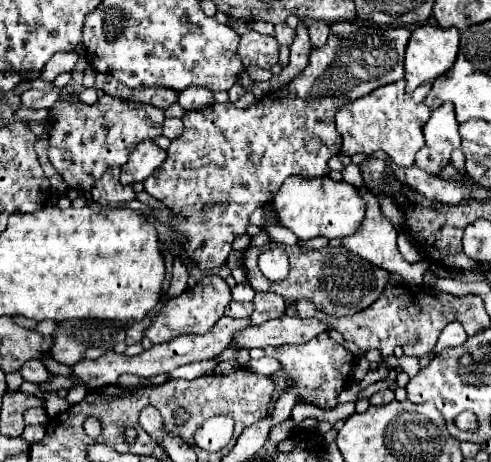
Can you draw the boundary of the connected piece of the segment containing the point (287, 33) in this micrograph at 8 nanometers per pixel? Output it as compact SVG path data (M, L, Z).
M276 24L274 28L276 28L276 40L280 42L280 46L290 46L296 32L288 24Z

